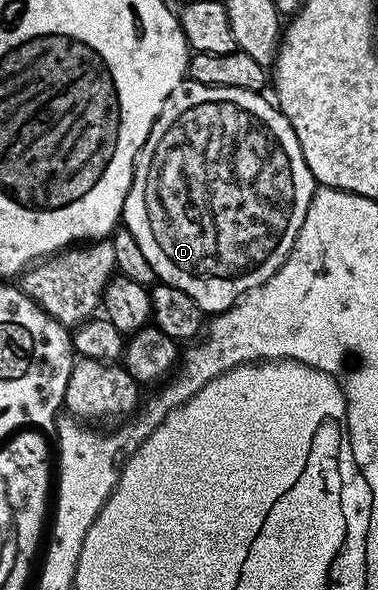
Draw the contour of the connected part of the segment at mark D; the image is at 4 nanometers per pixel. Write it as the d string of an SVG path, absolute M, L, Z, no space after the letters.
M185 78L178 85L178 89L174 89L174 93L166 97L162 113L158 113L132 172L132 184L124 202L123 226L133 234L134 241L142 249L142 254L149 261L157 280L182 289L182 293L189 295L204 313L219 313L230 309L247 291L262 286L282 266L284 258L292 252L294 241L302 229L302 221L310 209L312 195L318 186L302 157L302 149L290 121L271 98L268 100L263 99L264 97L259 91L202 85L198 81Z

